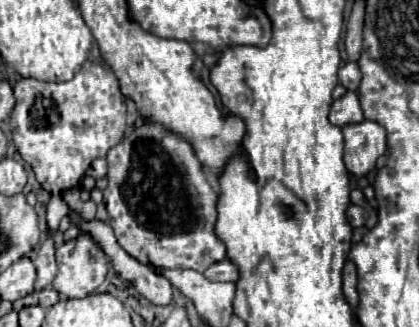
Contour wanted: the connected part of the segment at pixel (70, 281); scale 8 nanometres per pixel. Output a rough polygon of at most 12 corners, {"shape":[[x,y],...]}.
{"shape":[[81,232],[57,248],[53,288],[67,298],[91,294],[109,260]]}

